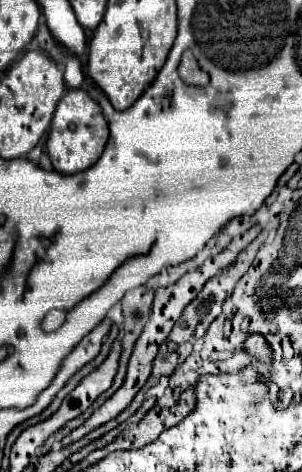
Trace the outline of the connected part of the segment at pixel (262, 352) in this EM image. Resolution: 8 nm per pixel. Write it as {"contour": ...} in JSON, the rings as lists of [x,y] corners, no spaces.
{"contour":[[[251,335],[245,345],[247,345],[247,351],[251,355],[255,355],[261,363],[265,363],[267,367],[271,365],[271,351],[269,351],[265,339],[261,339],[261,335]]]}

